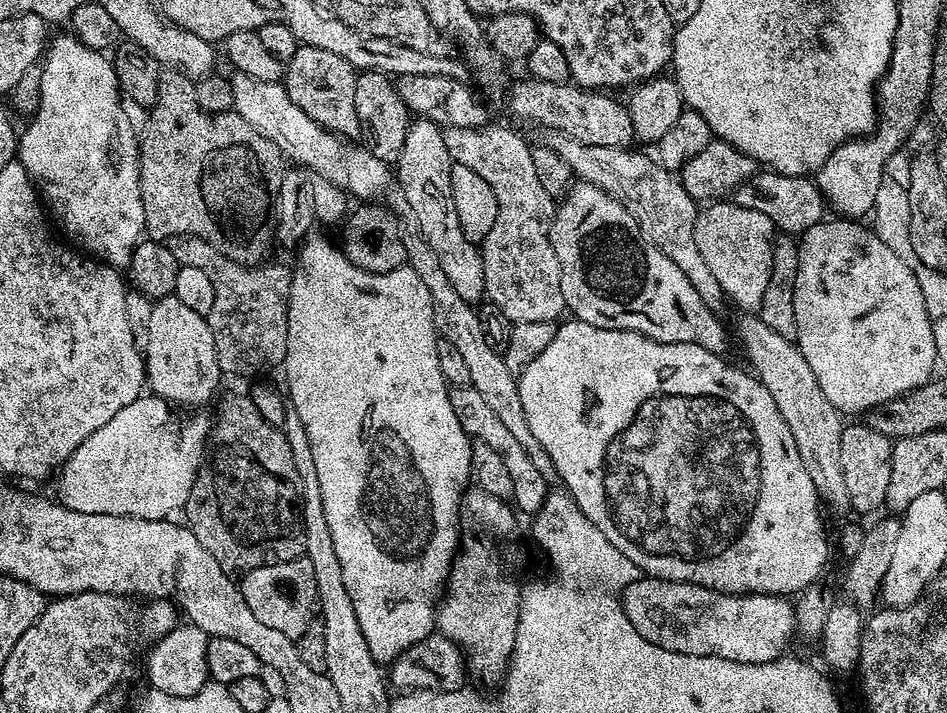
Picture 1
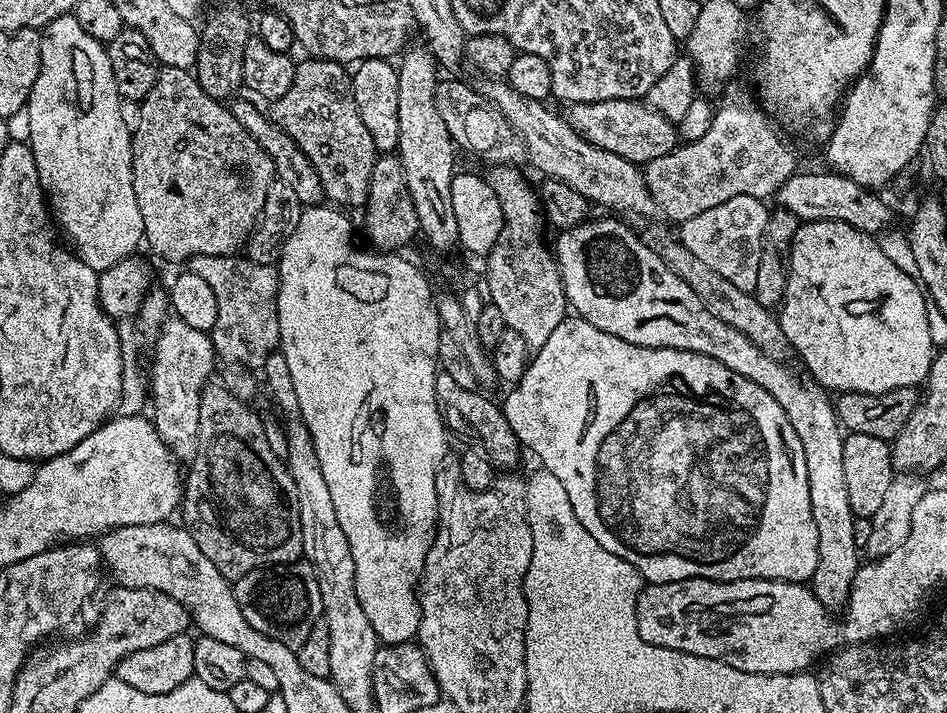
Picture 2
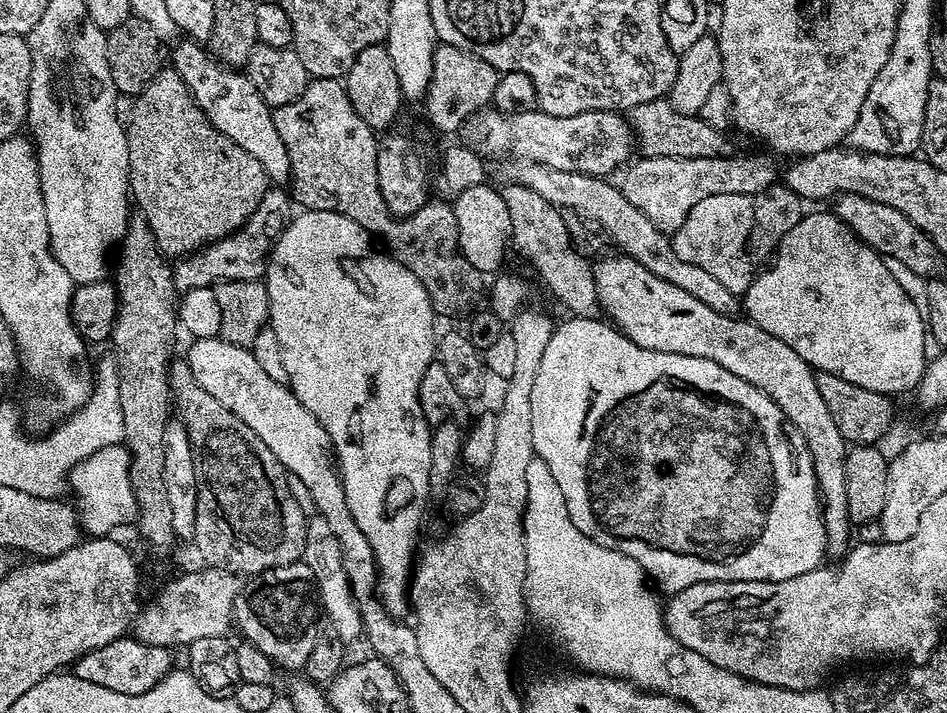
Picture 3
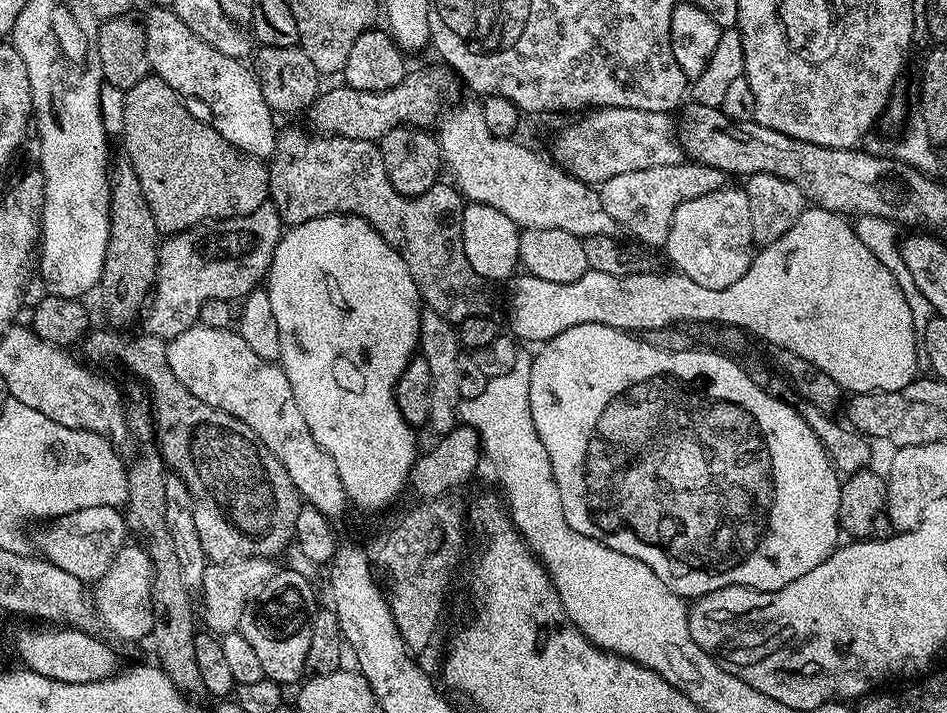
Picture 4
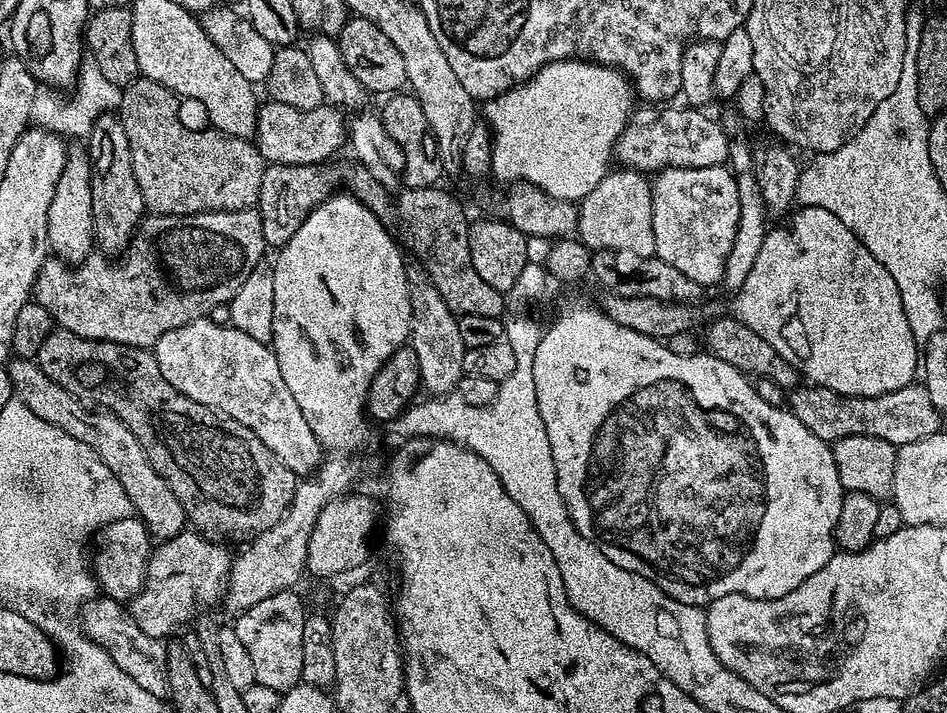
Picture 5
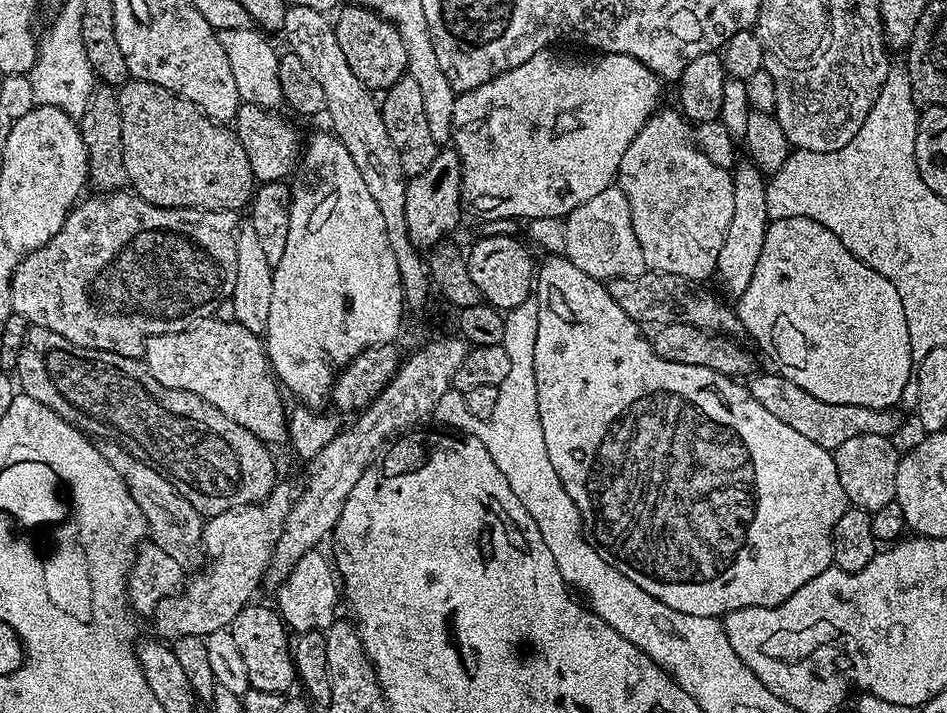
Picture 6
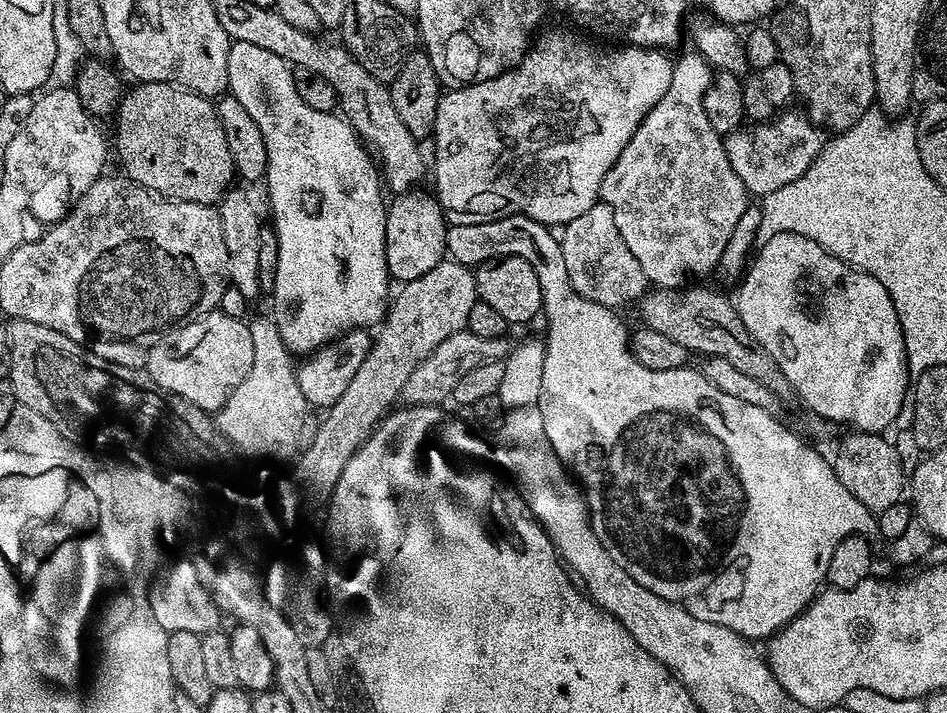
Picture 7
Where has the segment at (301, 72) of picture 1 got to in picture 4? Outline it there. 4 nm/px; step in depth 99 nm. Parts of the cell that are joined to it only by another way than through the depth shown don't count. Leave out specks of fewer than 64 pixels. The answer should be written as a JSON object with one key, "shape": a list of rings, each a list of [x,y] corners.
{"shape":[[[296,128],[279,133],[276,149],[267,161],[268,194],[270,203],[278,210],[285,225],[295,226],[323,216],[357,216],[366,221],[388,245],[406,262],[410,278],[420,292],[420,299],[427,311],[442,314],[454,326],[471,316],[486,316],[493,310],[492,296],[488,293],[489,281],[483,280],[466,262],[466,250],[462,246],[462,214],[466,203],[459,188],[451,183],[438,182],[430,186],[423,196],[404,196],[390,182],[386,174],[386,162],[382,162],[379,143],[371,140],[345,140],[343,138],[317,138],[307,136]]]}

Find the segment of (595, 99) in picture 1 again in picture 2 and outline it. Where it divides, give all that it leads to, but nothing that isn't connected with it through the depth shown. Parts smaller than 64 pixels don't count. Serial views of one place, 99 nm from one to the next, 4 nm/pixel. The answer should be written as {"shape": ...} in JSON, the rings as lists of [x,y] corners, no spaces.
{"shape":[[[610,98],[606,102],[569,104],[566,119],[579,136],[594,146],[610,150],[637,166],[647,166],[654,158],[663,158],[678,146],[677,125],[648,107],[643,99]]]}

